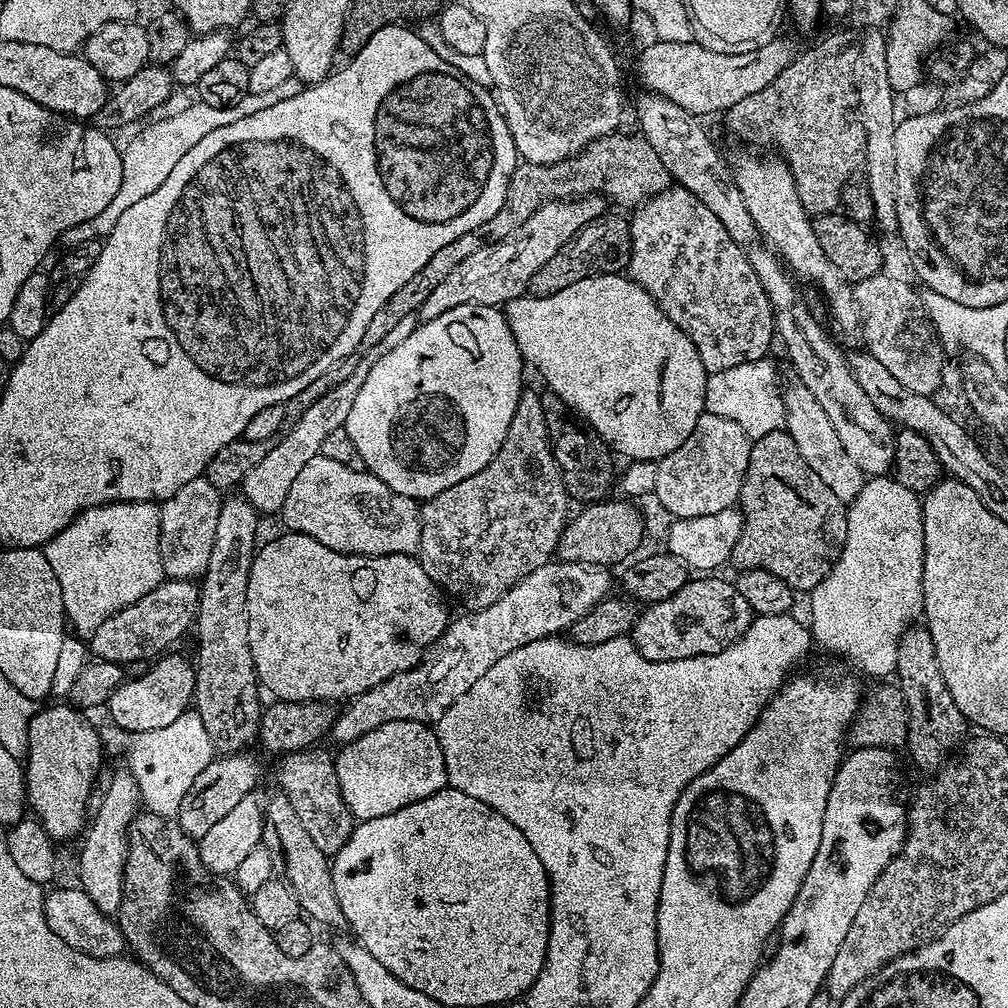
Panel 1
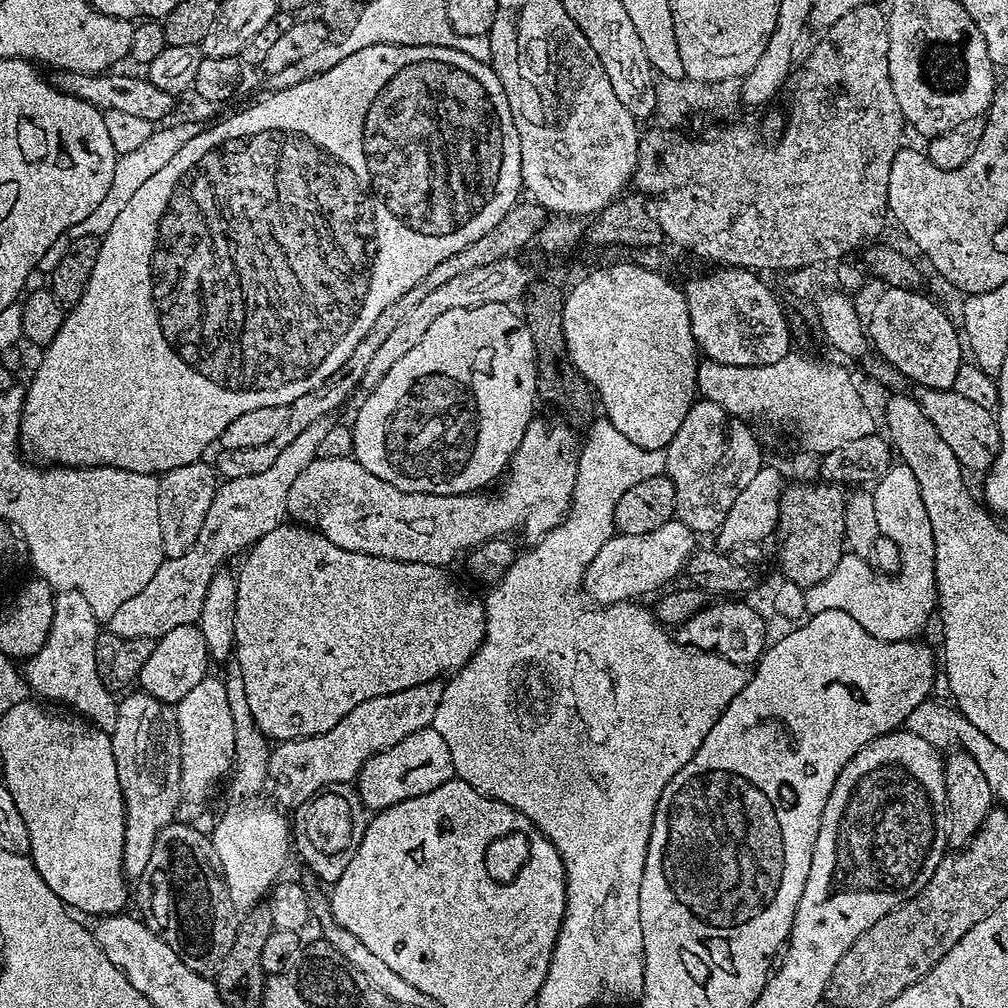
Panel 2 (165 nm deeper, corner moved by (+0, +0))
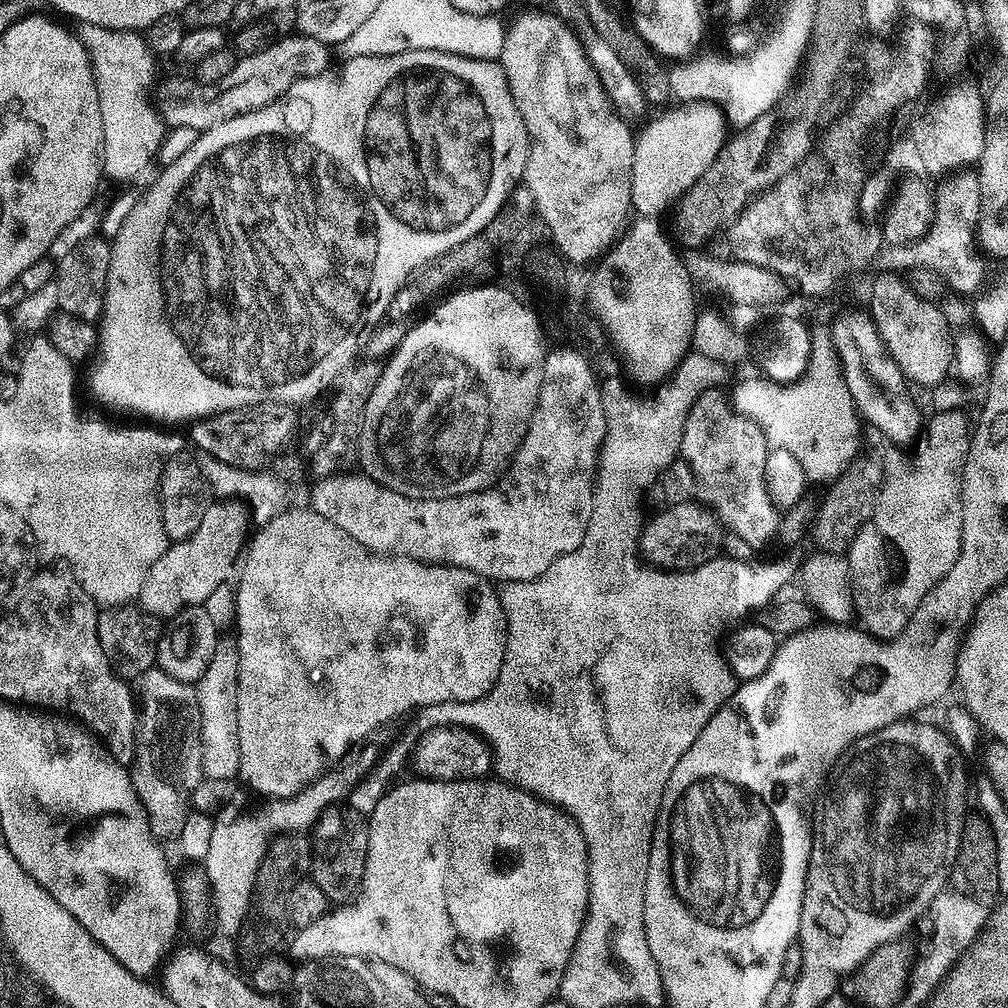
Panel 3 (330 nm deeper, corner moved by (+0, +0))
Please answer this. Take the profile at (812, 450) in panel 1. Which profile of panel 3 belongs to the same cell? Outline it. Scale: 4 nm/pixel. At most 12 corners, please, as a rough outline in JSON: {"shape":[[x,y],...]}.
{"shape":[[869,522],[846,553],[855,615],[893,640],[909,613],[896,603],[889,541]]}

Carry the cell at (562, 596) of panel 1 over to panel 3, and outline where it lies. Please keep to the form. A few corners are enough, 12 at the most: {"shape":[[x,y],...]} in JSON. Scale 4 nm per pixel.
{"shape":[[689,502],[643,525],[639,555],[660,570],[717,559],[722,528]]}

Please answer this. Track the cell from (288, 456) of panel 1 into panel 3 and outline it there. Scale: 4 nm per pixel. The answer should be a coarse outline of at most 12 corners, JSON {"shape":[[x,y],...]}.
{"shape":[[236,498],[209,503],[188,540],[169,543],[139,607],[179,616],[208,602],[250,536]]}

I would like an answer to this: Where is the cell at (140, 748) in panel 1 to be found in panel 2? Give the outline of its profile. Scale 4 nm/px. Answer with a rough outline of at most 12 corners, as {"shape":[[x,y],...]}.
{"shape":[[209,674],[175,705],[183,795],[234,768],[228,685]]}

